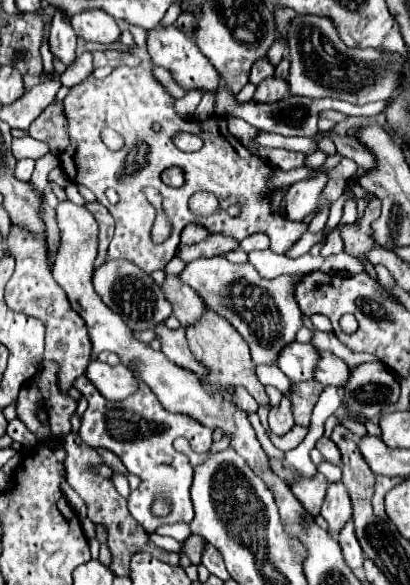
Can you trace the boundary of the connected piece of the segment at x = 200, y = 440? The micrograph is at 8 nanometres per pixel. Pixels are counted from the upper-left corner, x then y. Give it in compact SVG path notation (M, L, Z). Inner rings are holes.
M84 375L74 381L74 387L88 399L88 409L82 415L82 427L78 431L82 443L90 447L110 449L122 459L128 473L134 473L142 479L140 487L132 491L128 497L128 509L132 517L148 533L152 533L158 525L164 523L176 523L176 521L190 523L194 517L190 501L190 483L194 469L188 457L172 447L172 441L176 437L186 437L190 441L192 451L204 453L212 445L212 431L186 415L174 415L162 409L156 395L144 383L140 383L140 389L130 399L124 399L120 403L104 399L98 393L98 389L90 383L90 379ZM158 497L162 497L170 505L170 513L166 517L158 517L152 513L152 505L156 503Z

